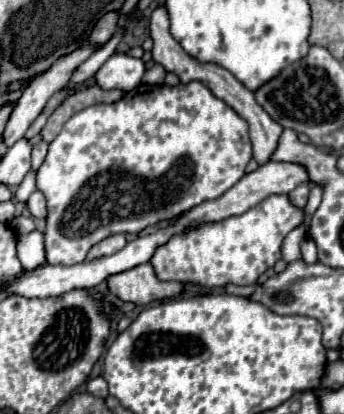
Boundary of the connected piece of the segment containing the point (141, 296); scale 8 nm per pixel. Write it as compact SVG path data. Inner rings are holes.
M140 264L132 270L110 276L108 288L120 300L142 304L142 306L150 302L170 300L184 292L184 284L180 282L158 280L152 264Z

